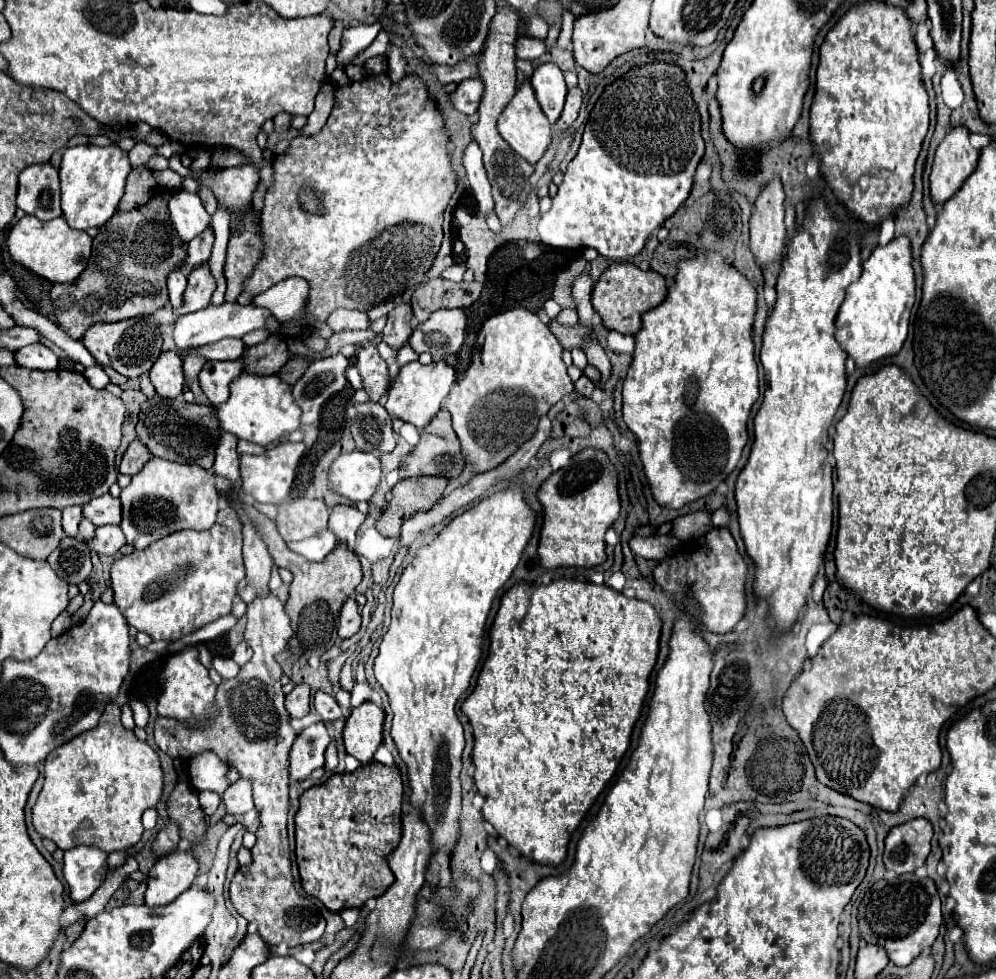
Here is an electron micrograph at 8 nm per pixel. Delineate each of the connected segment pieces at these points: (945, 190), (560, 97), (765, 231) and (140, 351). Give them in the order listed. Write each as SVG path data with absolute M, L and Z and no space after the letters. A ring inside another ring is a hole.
M952 127L936 149L932 173L930 173L930 195L934 203L948 201L962 183L974 173L980 151L970 145L970 131Z
M544 63L534 69L530 83L548 121L556 123L566 99L566 83L562 71L554 63Z
M772 179L762 187L754 209L750 217L750 249L756 263L764 267L778 255L784 255L786 245L784 187L780 179Z
M138 317L120 323L96 323L84 333L82 343L102 367L112 367L118 373L136 379L140 373L150 371L150 367L158 359L162 337L152 317Z

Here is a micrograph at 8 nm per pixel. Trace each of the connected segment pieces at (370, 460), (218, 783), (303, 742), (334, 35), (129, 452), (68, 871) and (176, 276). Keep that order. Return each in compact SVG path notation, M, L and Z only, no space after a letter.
M342 453L330 467L330 489L352 501L368 501L380 481L380 461L374 453Z
M212 751L190 757L188 767L190 767L190 783L198 791L218 791L222 797L229 787L227 779L229 767L226 763L222 763L216 755L212 755Z
M314 723L310 727L306 727L294 741L292 749L290 749L290 779L292 781L302 781L306 779L316 767L324 765L324 751L330 743L330 735L326 731L326 725Z
M342 19L336 21L336 29L330 33L330 55L336 55L338 49L340 49L340 37L342 37L342 29L344 29L344 23Z
M136 439L136 441L130 443L130 447L126 449L118 471L120 471L122 475L130 475L130 477L132 477L132 475L136 475L136 473L142 471L144 463L148 463L150 457L152 457L152 455L150 455L148 447L146 447L140 439Z
M84 845L64 851L64 877L70 885L72 903L78 905L90 899L106 879L106 873L106 853L98 847Z
M178 269L170 273L168 277L168 293L170 293L170 303L174 309L182 307L182 291L186 289L186 271Z

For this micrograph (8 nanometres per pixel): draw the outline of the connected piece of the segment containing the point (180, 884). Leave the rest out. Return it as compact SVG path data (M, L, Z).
M174 851L154 863L148 873L148 889L144 901L148 907L164 907L184 893L194 877L198 865L190 851Z

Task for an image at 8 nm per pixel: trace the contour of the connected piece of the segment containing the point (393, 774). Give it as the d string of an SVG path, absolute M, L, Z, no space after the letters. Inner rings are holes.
M368 763L354 773L332 775L326 783L310 787L300 797L300 809L296 815L296 861L300 869L302 887L308 895L320 899L330 911L342 911L348 907L364 907L372 897L380 897L394 875L388 867L388 853L396 849L402 835L402 777L396 765Z

